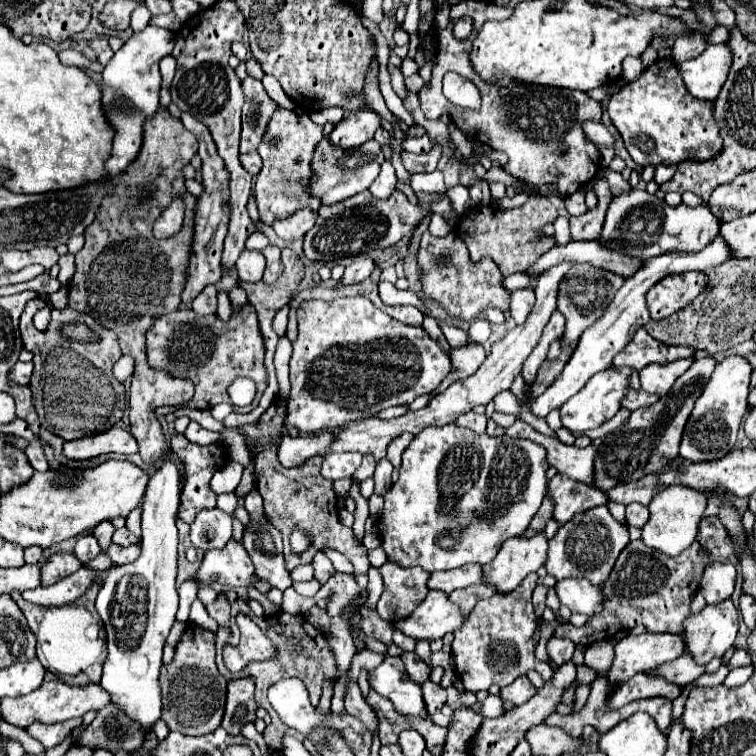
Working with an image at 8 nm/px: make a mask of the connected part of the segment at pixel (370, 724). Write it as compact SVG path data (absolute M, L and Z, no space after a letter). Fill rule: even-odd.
M349 684L349 688L347 688L345 710L347 710L347 714L359 718L369 728L371 734L377 732L377 726L379 726L377 714L369 708L369 704L365 702L365 698L363 698L363 694L361 694L361 690L359 690L357 684Z

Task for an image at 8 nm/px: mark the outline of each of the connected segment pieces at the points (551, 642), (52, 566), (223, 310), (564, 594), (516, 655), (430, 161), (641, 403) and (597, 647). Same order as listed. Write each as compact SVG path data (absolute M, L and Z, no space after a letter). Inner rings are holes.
M551 636L551 638L547 640L547 654L549 654L549 658L551 658L557 666L569 662L571 656L573 656L573 650L575 650L575 644L573 644L571 640L557 638L557 636Z
M55 554L45 562L41 570L41 584L43 586L55 584L57 580L63 580L65 576L77 572L81 566L83 564L73 554Z
M219 291L217 294L217 315L223 320L229 319L231 314L231 302L229 302L229 296L223 291Z
M569 578L569 580L557 582L555 590L557 590L561 604L565 604L571 612L579 612L591 618L603 608L601 588L589 584L589 580Z
M529 574L513 592L479 600L473 612L469 614L469 620L463 624L461 630L455 632L455 672L467 690L489 690L491 684L509 686L529 670L541 668L541 664L535 660L535 644L531 640L539 620L531 606L531 594L537 586L537 578L537 574Z
M435 144L429 152L425 154L411 154L411 152L401 152L401 160L409 172L433 172L437 168L437 162L441 158L443 146Z
M629 388L629 394L623 402L623 408L629 408L629 410L635 410L635 408L647 408L649 404L655 404L657 402L657 396L649 396L647 392L643 390L633 390Z
M603 640L587 646L585 664L597 670L599 674L607 674L615 658L615 640Z

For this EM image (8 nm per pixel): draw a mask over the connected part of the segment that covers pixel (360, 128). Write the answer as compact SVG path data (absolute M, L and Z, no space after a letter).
M357 108L349 112L345 120L335 124L329 140L341 148L361 146L373 138L377 128L381 128L381 116L369 108Z

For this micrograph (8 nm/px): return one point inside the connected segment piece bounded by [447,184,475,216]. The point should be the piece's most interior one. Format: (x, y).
(460, 198)

